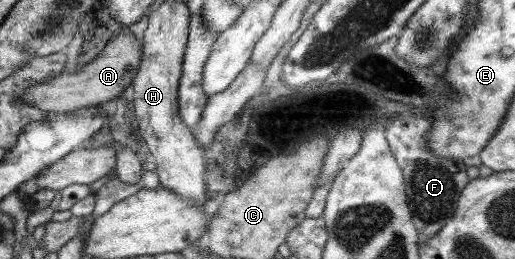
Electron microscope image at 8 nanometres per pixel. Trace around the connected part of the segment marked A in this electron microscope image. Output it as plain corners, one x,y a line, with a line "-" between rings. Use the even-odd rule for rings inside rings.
122,30
119,35
109,41
104,51
93,61
89,62
75,74
63,73
54,81
45,84
34,84
27,92
22,93
22,98
39,109
53,114
78,111
87,107
96,107
106,101
119,98
133,85
133,79
140,69
142,58
142,40
129,32

